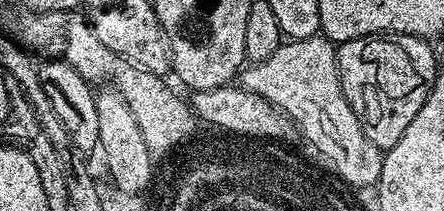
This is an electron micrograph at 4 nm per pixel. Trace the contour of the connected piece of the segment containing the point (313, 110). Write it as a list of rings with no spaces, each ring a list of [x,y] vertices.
[[[321,35],[303,41],[287,40],[278,48],[276,55],[272,55],[272,59],[251,64],[249,68],[241,74],[241,88],[262,96],[285,113],[293,121],[297,132],[302,132],[311,141],[310,145],[313,148],[319,149],[334,160],[350,181],[365,184],[374,180],[375,173],[382,170],[383,154],[366,138],[348,99],[344,99],[344,91],[338,78],[338,51],[335,42]]]

